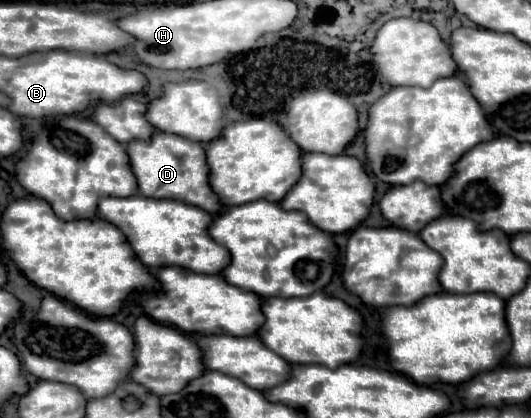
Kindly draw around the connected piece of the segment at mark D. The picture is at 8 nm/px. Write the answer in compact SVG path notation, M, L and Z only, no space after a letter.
M155 131L149 143L131 141L127 145L127 153L131 159L133 173L139 181L141 195L155 197L155 199L183 201L183 203L201 207L211 215L221 213L223 205L221 201L217 201L217 195L213 193L213 189L209 189L209 167L205 165L205 149L201 143L189 141L179 135Z

